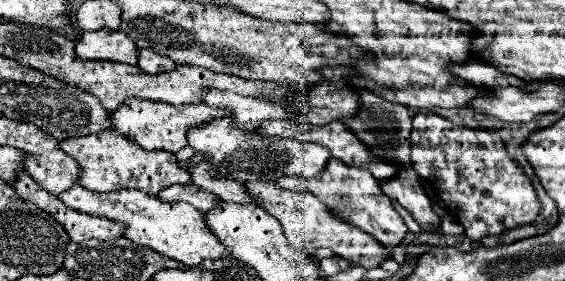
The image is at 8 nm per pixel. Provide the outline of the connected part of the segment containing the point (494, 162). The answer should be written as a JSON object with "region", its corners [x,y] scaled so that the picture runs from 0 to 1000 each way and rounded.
{"region":[[[740,406],[729,427],[726,527],[729,598],[743,633],[768,662],[772,698],[811,769],[832,854],[850,854],[949,790],[959,726],[942,641],[896,541],[896,512],[881,470],[811,456],[782,413]]]}

